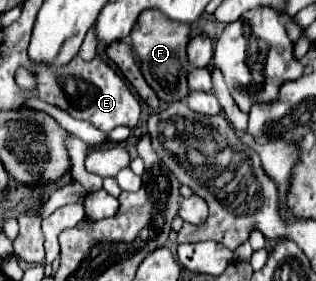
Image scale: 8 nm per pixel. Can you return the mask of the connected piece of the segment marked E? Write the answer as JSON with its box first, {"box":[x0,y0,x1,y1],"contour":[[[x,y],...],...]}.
{"box":[37,55,141,131],"contour":[[[79,55],[65,67],[39,67],[37,73],[37,97],[67,111],[71,117],[89,121],[101,131],[111,131],[119,125],[133,129],[139,121],[141,107],[121,75],[117,75],[103,59],[95,57],[93,61],[83,61]]]}

